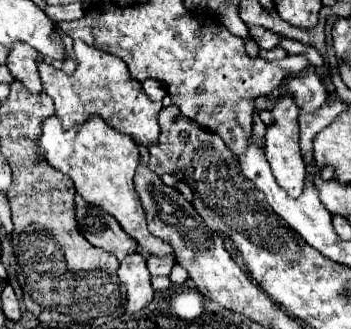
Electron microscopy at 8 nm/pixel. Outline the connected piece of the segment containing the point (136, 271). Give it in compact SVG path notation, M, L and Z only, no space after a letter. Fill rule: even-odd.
M132 253L122 261L118 277L128 289L126 313L138 313L152 301L154 289L150 285L150 273L146 269L146 259L140 253Z

